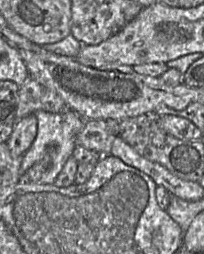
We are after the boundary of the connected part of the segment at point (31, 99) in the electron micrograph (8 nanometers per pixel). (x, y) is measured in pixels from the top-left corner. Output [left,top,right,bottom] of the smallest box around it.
[16,77,68,119]

